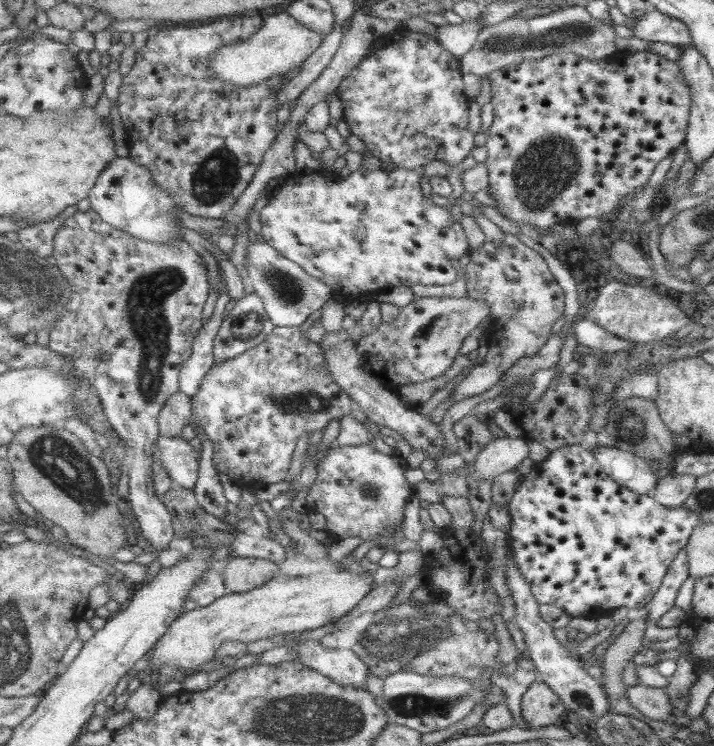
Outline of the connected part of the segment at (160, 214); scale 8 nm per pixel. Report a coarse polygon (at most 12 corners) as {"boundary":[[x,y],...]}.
{"boundary":[[130,157],[90,191],[103,221],[159,245],[179,239],[178,204]]}

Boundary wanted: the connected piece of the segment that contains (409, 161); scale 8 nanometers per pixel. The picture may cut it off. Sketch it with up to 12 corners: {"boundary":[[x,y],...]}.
{"boundary":[[433,35],[379,37],[336,90],[383,166],[461,166],[464,72]]}

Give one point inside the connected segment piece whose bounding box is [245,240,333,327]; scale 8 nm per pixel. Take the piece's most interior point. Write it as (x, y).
(290, 294)

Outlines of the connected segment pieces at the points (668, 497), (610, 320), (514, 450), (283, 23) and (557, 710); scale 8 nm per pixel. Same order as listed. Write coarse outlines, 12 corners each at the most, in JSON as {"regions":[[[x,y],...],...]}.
{"regions":[[[669,471],[649,495],[664,507],[681,507],[696,477]],[[611,281],[587,314],[631,343],[693,323],[665,292]],[[521,438],[490,440],[472,463],[494,479],[529,458]],[[287,11],[220,48],[214,77],[238,87],[285,76],[324,42]],[[540,679],[522,696],[532,729],[561,723],[559,695]]]}

